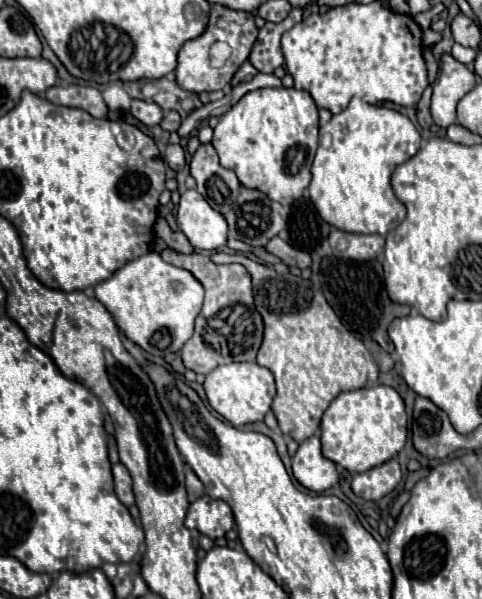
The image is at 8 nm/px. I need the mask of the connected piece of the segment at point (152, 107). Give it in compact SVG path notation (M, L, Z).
M133 99L131 101L131 115L135 119L139 119L143 125L147 127L153 127L153 125L159 125L161 119L163 119L163 111L157 103L153 101L145 101L145 99Z

